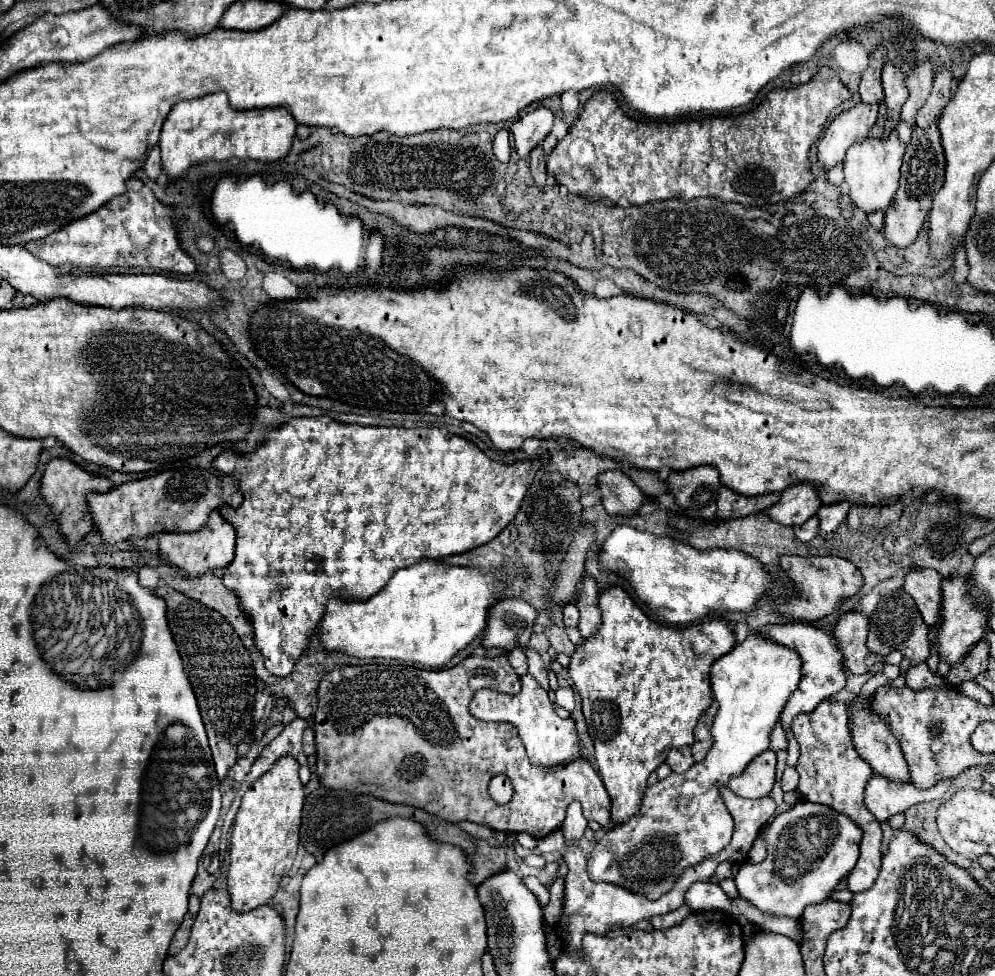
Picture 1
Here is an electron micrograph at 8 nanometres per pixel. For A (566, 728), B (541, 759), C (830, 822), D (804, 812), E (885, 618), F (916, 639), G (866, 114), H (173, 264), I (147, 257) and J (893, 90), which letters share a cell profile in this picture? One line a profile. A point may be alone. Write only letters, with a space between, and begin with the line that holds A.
A B
C D
E F
G
H I
J

